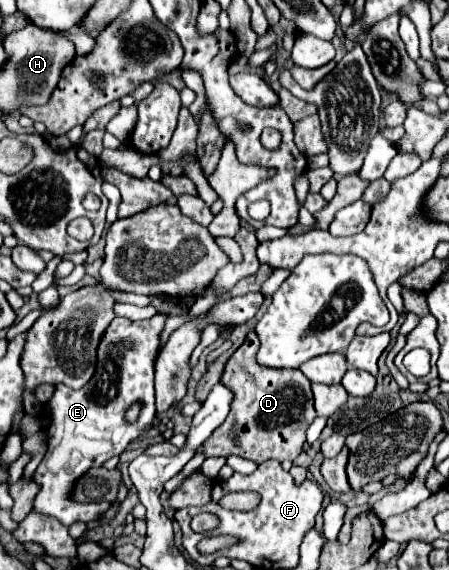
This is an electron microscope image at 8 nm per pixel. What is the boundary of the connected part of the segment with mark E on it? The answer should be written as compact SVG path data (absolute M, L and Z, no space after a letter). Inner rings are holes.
M157 314L151 320L131 322L127 318L115 318L101 340L97 350L97 370L93 378L81 390L69 390L63 384L55 386L51 402L45 412L53 418L47 428L49 436L65 436L65 444L51 446L47 456L39 464L33 480L41 486L35 498L35 512L57 518L61 524L71 526L73 522L101 520L101 516L111 508L109 502L89 502L79 504L71 500L73 484L93 466L103 466L111 456L119 456L131 440L145 434L155 418L155 390L153 390L153 364L159 350L161 330L167 316ZM131 404L141 404L139 418L135 422L125 420L125 412Z

